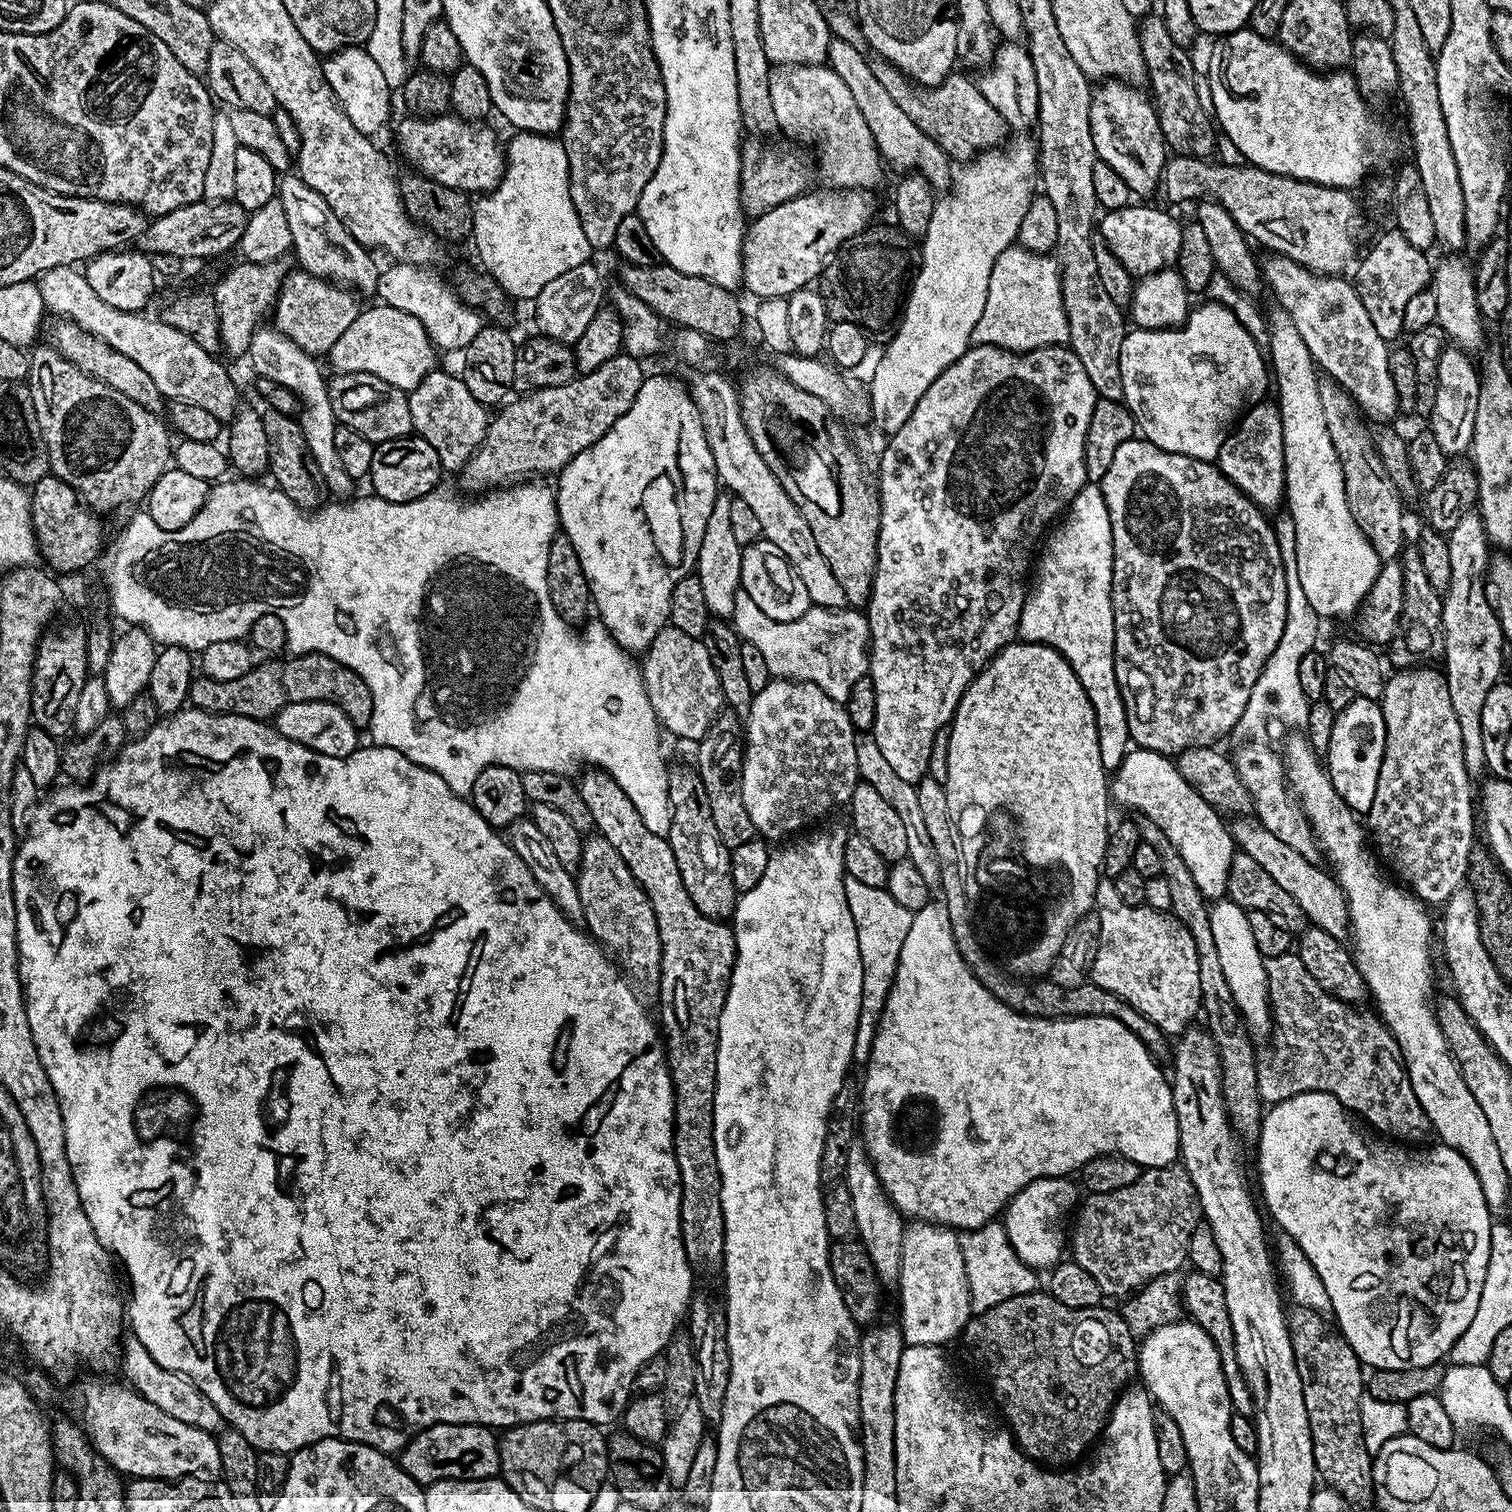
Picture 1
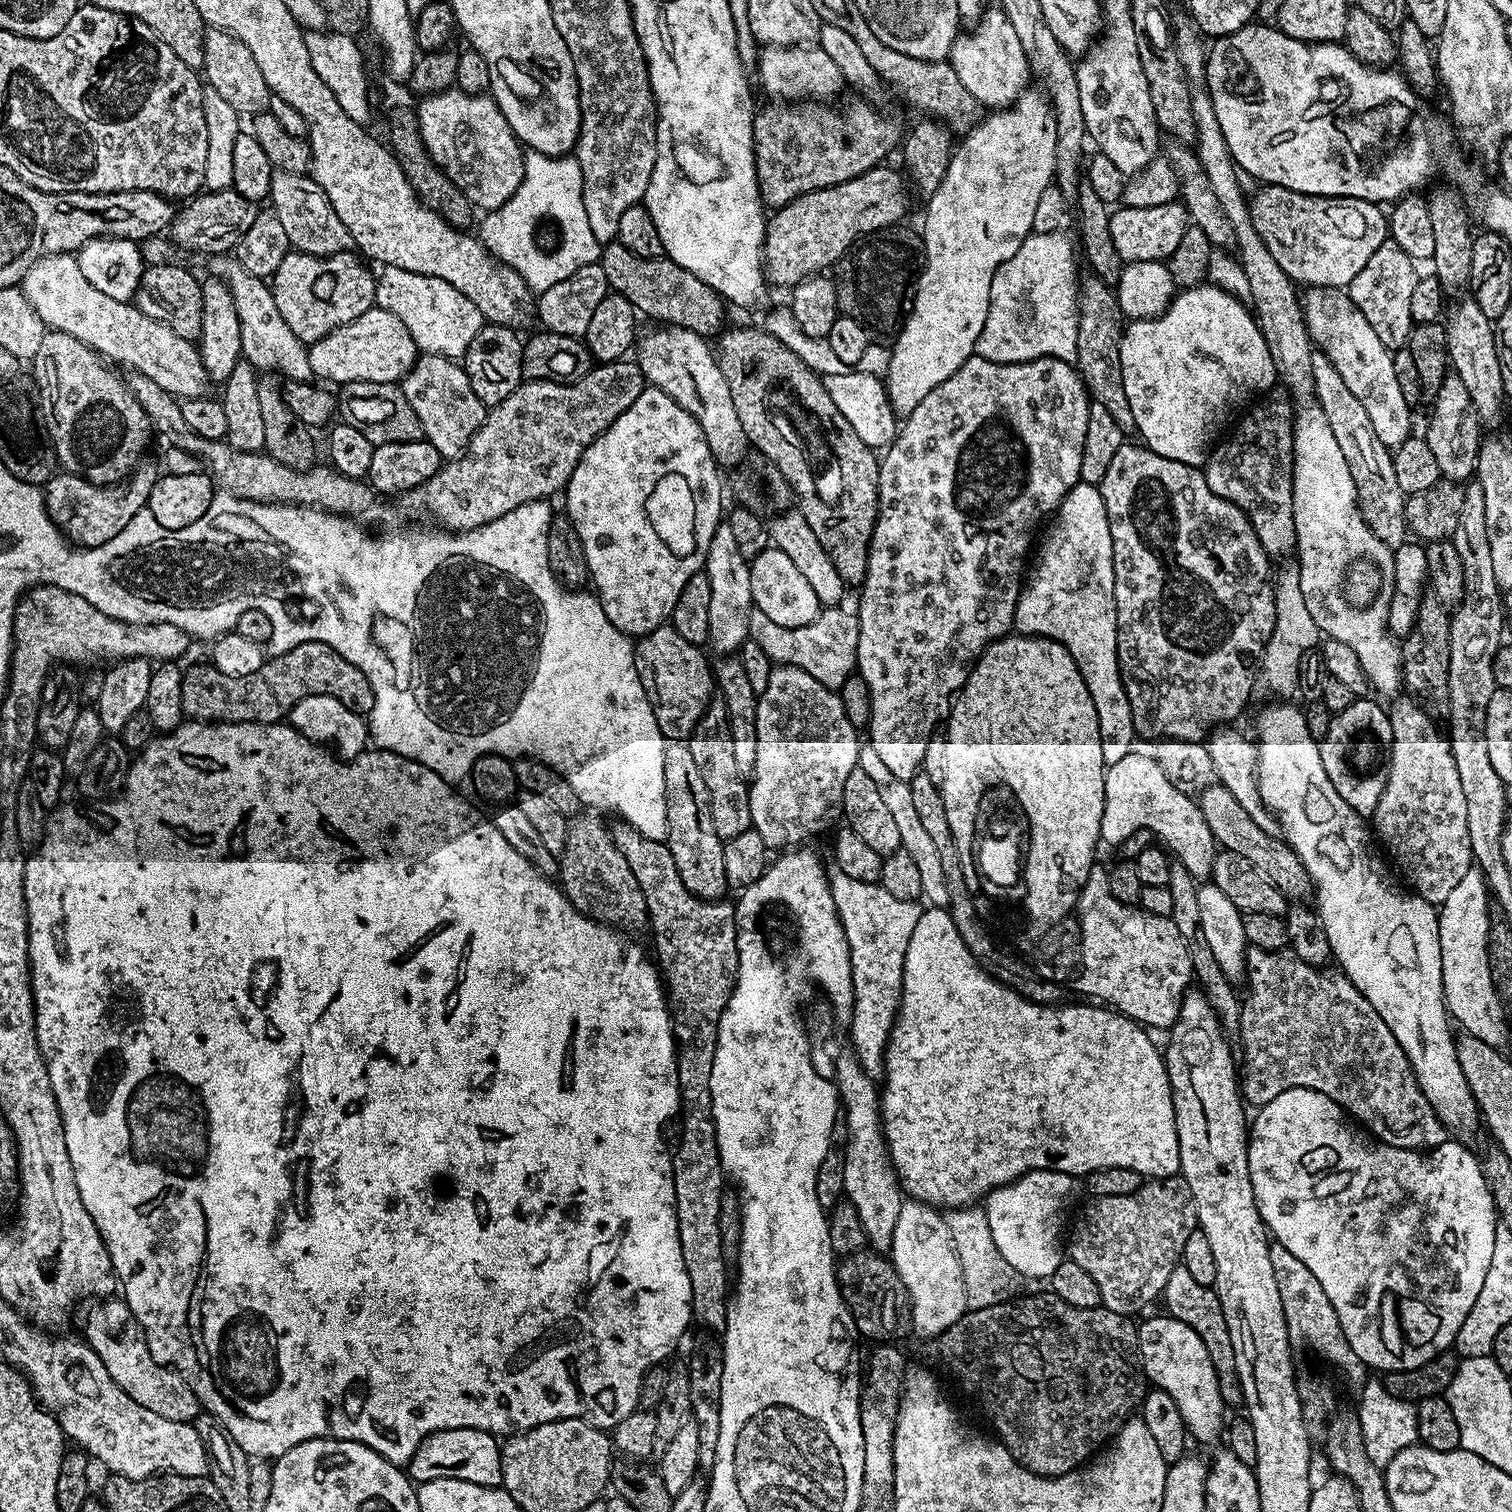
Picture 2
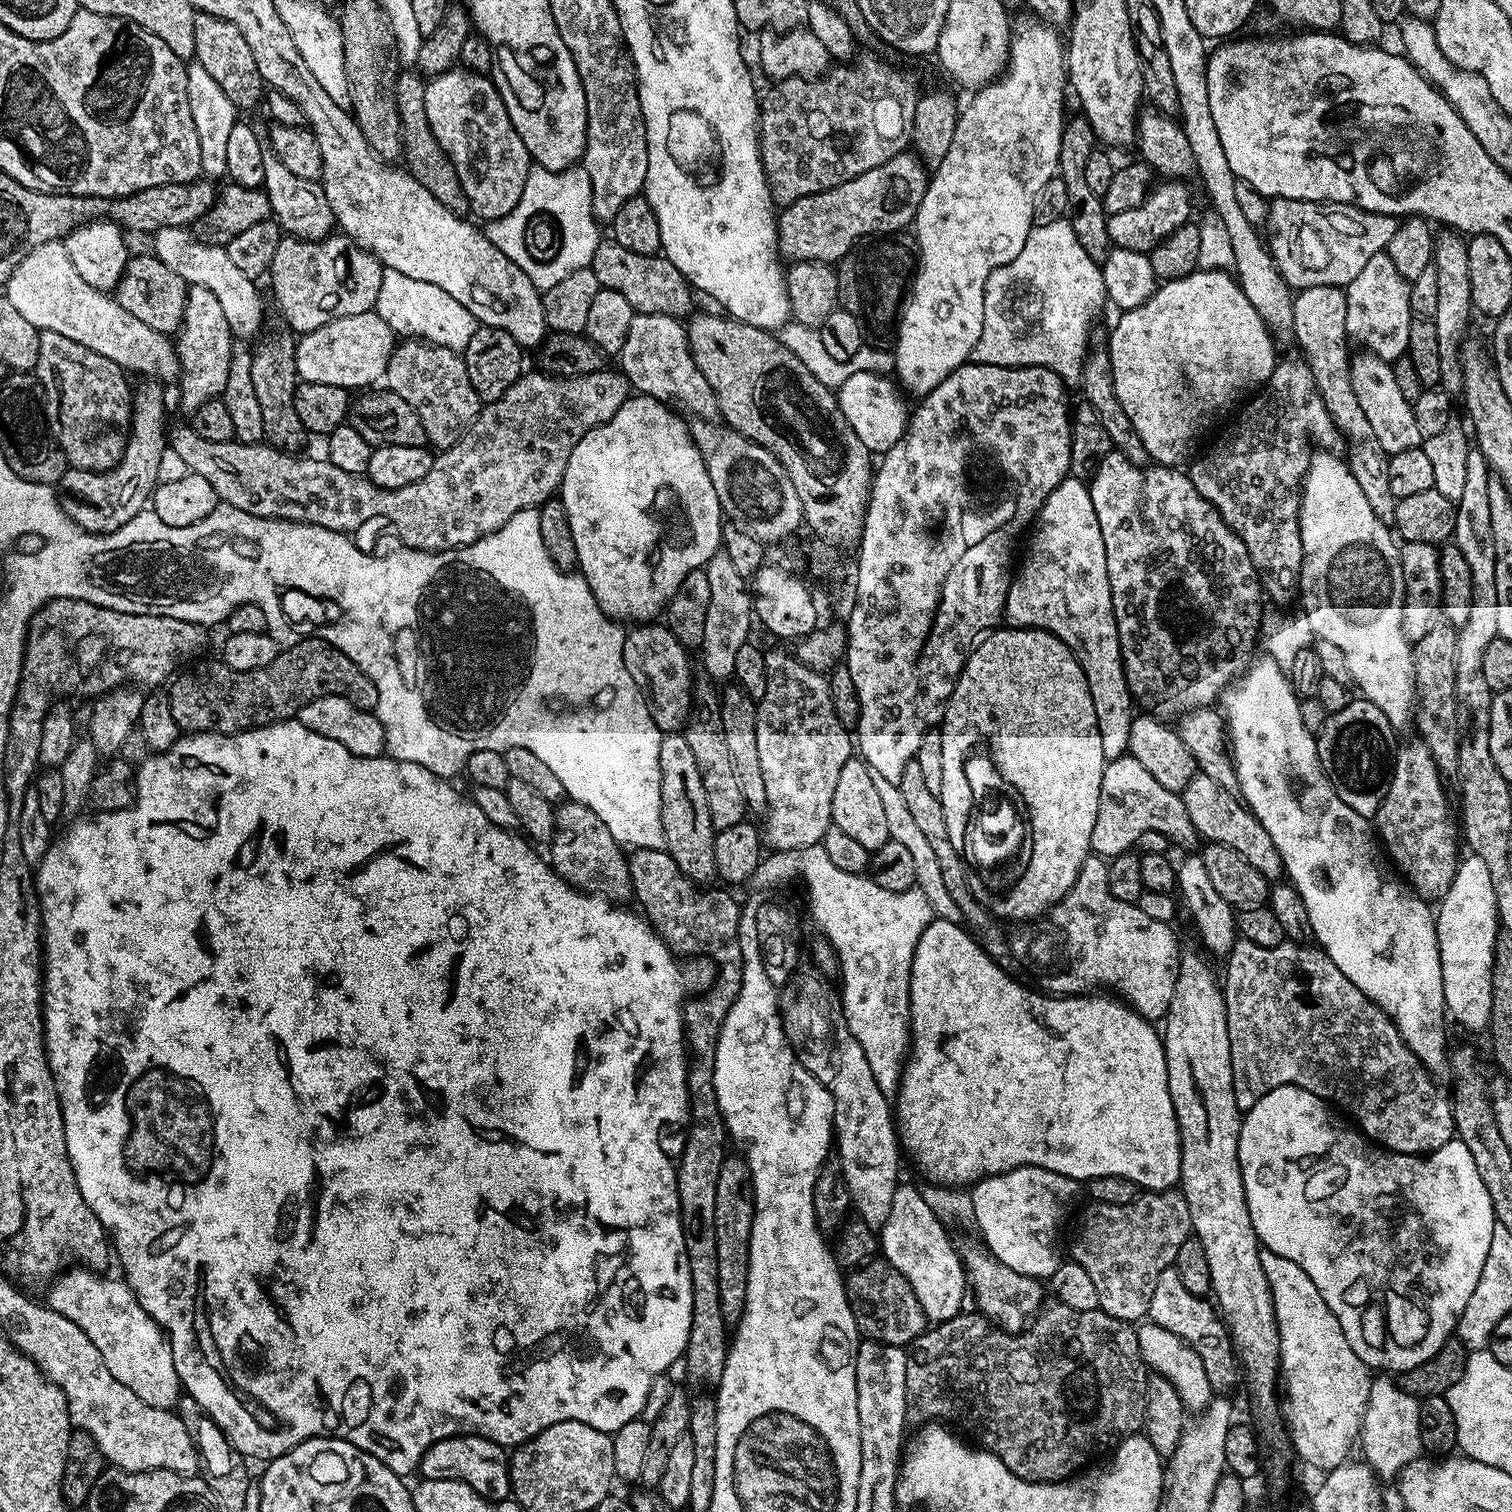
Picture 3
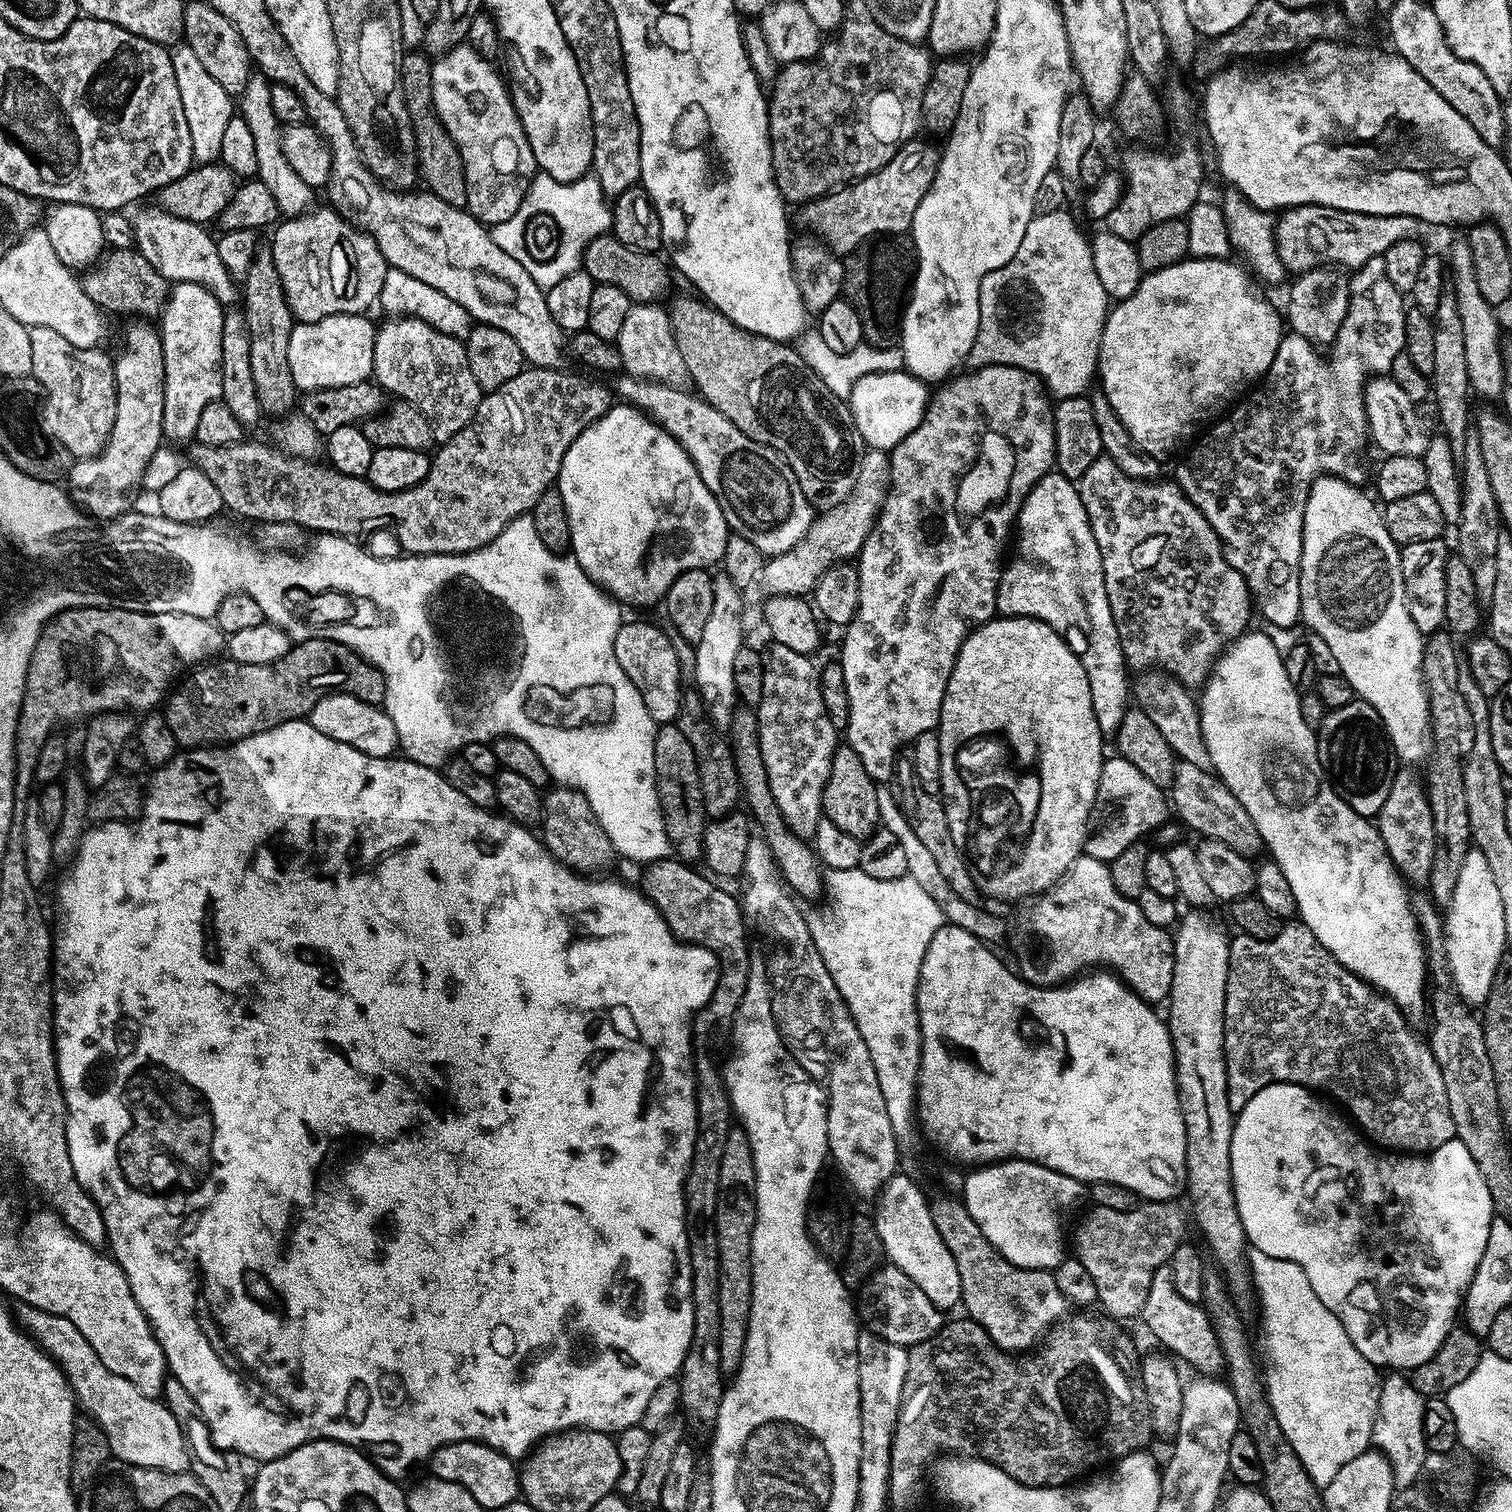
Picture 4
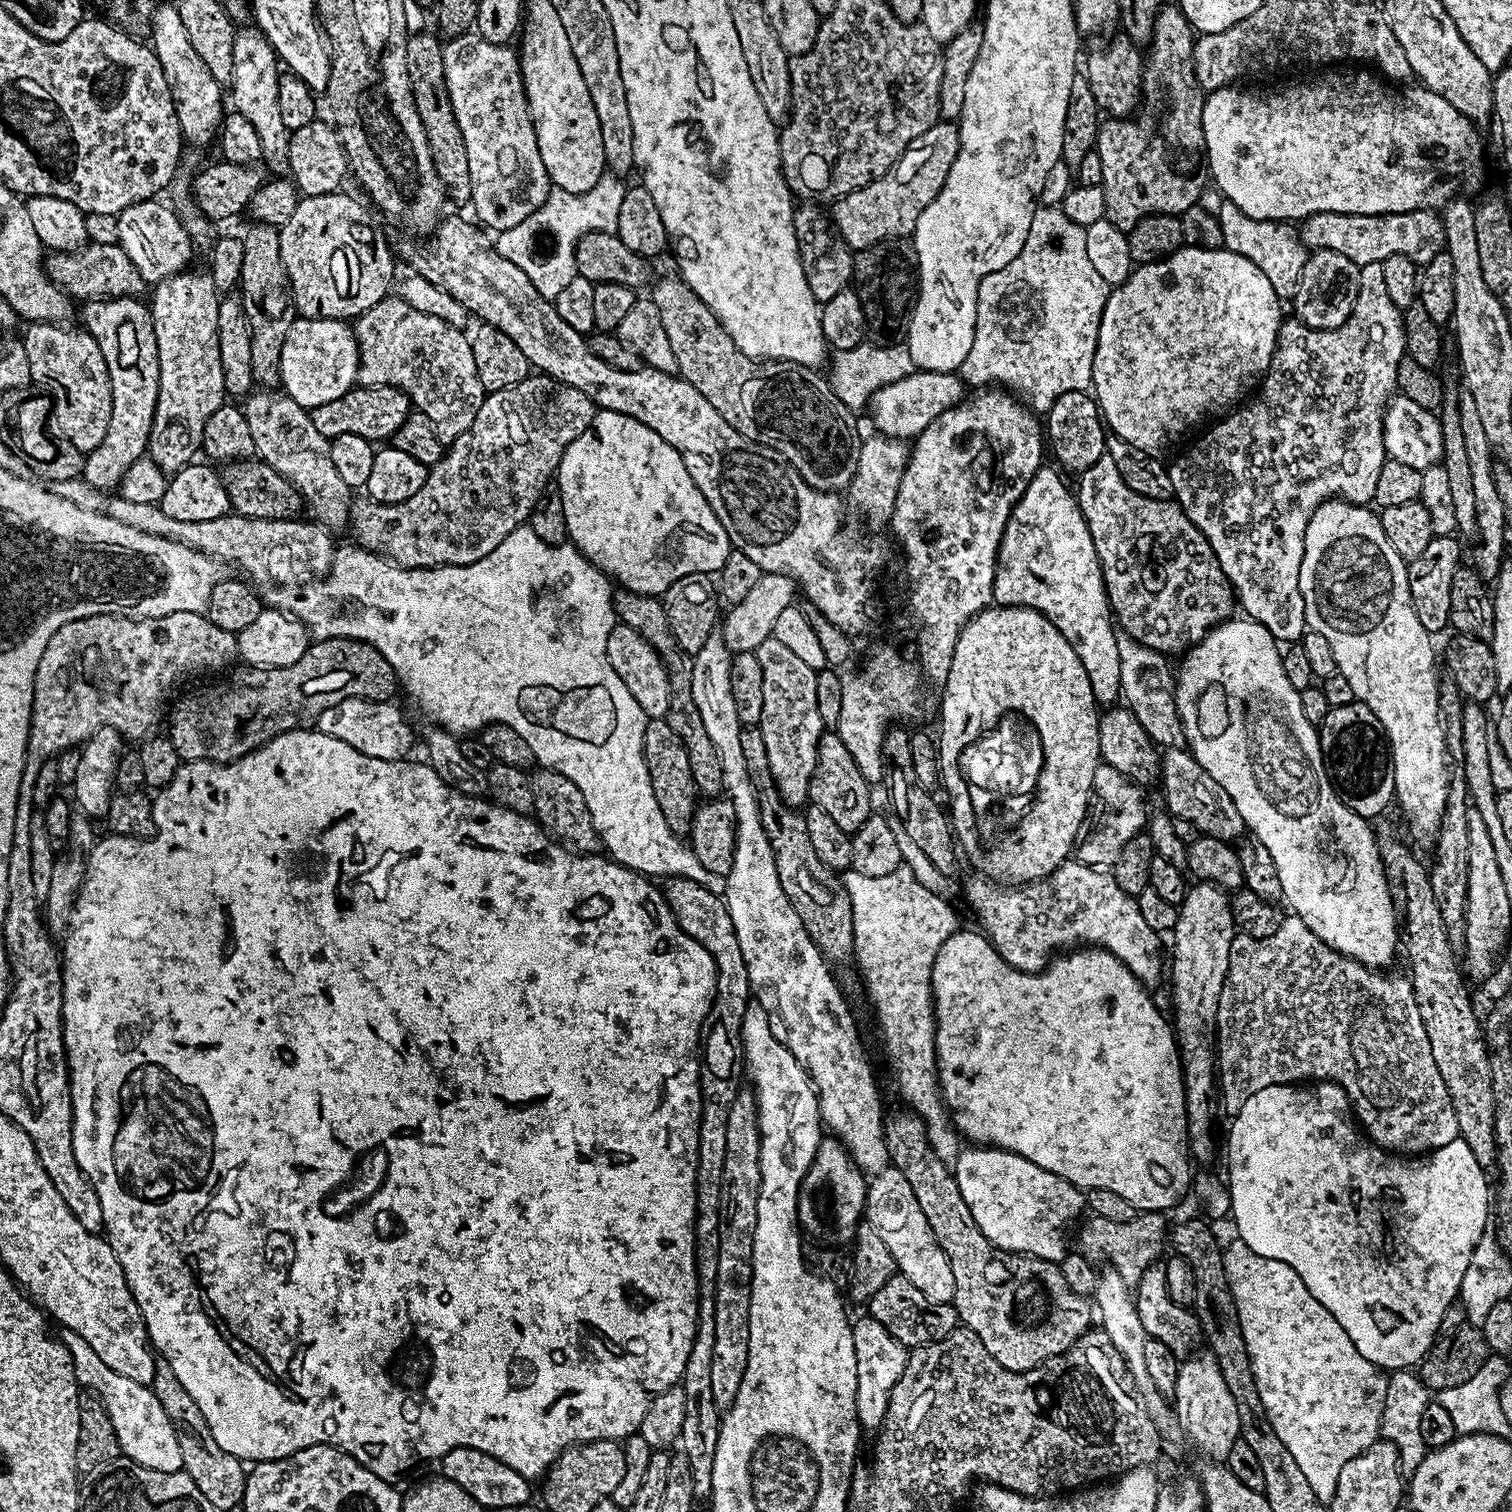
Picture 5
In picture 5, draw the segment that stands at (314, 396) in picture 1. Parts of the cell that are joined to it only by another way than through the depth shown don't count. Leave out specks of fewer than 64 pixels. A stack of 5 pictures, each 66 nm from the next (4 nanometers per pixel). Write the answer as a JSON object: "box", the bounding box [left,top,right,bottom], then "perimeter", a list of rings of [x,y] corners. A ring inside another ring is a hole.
{"box":[117,199,192,282],"perimeter":[[[159,199],[143,200],[126,206],[117,220],[117,238],[122,250],[138,266],[146,282],[159,282],[177,272],[185,271],[192,260],[192,240],[184,229],[184,224]]]}

